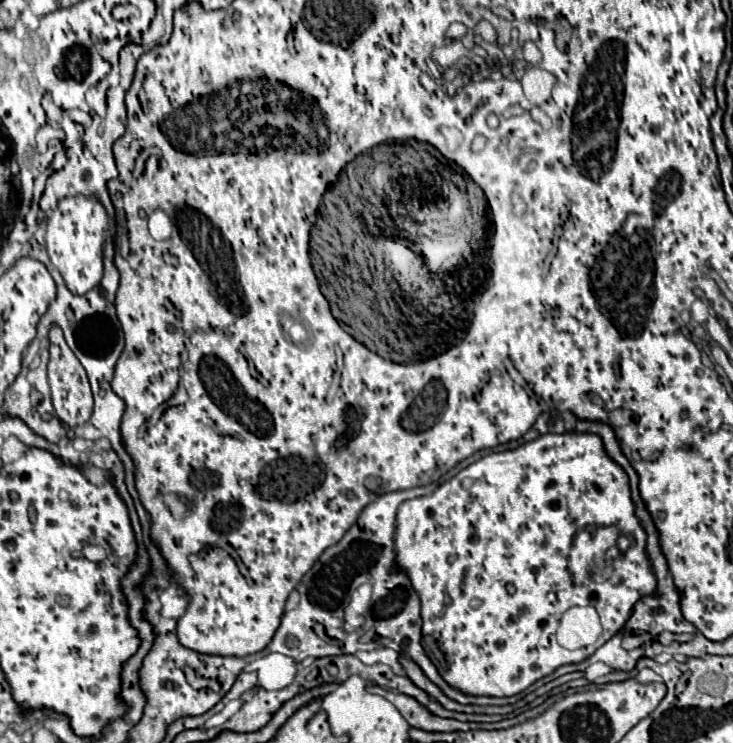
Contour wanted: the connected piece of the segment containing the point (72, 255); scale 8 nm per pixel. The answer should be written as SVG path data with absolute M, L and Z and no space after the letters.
M66 197L58 203L48 219L46 249L52 265L60 271L66 287L74 295L84 295L96 287L102 279L102 245L104 231L108 227L108 215L96 199Z

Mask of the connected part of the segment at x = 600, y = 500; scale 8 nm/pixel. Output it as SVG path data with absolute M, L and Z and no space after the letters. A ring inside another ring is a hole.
M548 433L544 437L538 437L536 441L520 445L518 449L490 453L482 457L470 467L462 469L450 481L442 483L434 493L416 497L412 501L404 501L398 509L394 541L396 541L396 563L400 569L404 569L410 575L412 587L416 589L422 601L422 621L424 621L422 631L438 639L438 647L442 649L450 665L444 679L452 687L468 695L494 695L494 697L518 695L524 689L528 689L536 679L552 673L560 665L584 661L600 645L604 645L608 637L620 631L620 625L628 621L628 613L632 611L632 605L640 597L656 589L656 577L652 577L648 557L644 553L644 529L640 529L640 521L636 521L636 515L632 509L628 477L624 477L624 471L614 461L608 461L608 457L604 457L604 447L600 445L600 437L592 437L590 433L562 433L562 435ZM572 605L592 605L598 611L602 629L604 629L594 645L588 645L576 651L568 651L560 647L556 641L556 627L558 627L560 615Z

